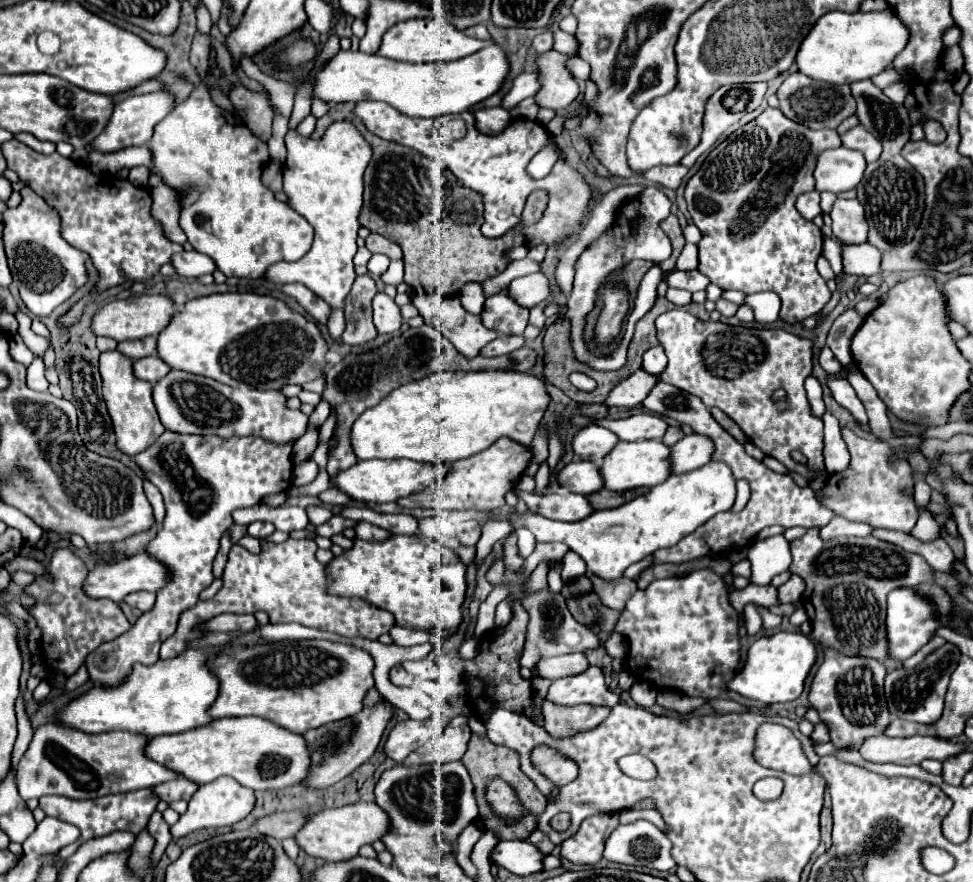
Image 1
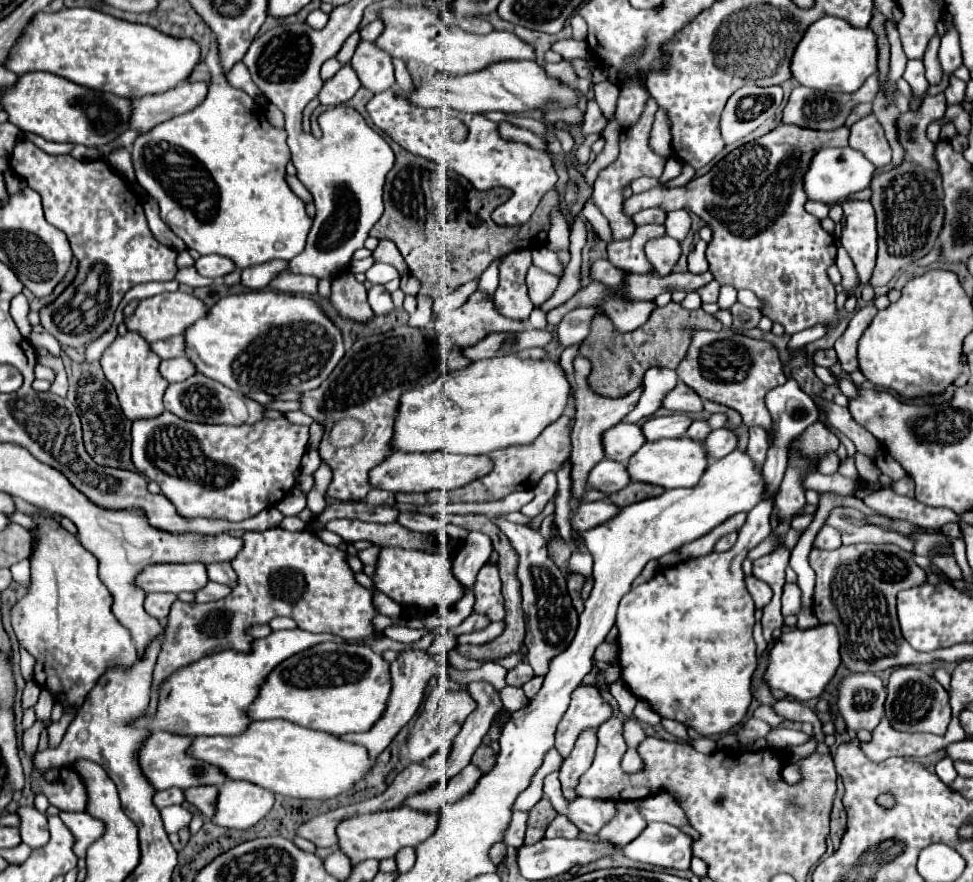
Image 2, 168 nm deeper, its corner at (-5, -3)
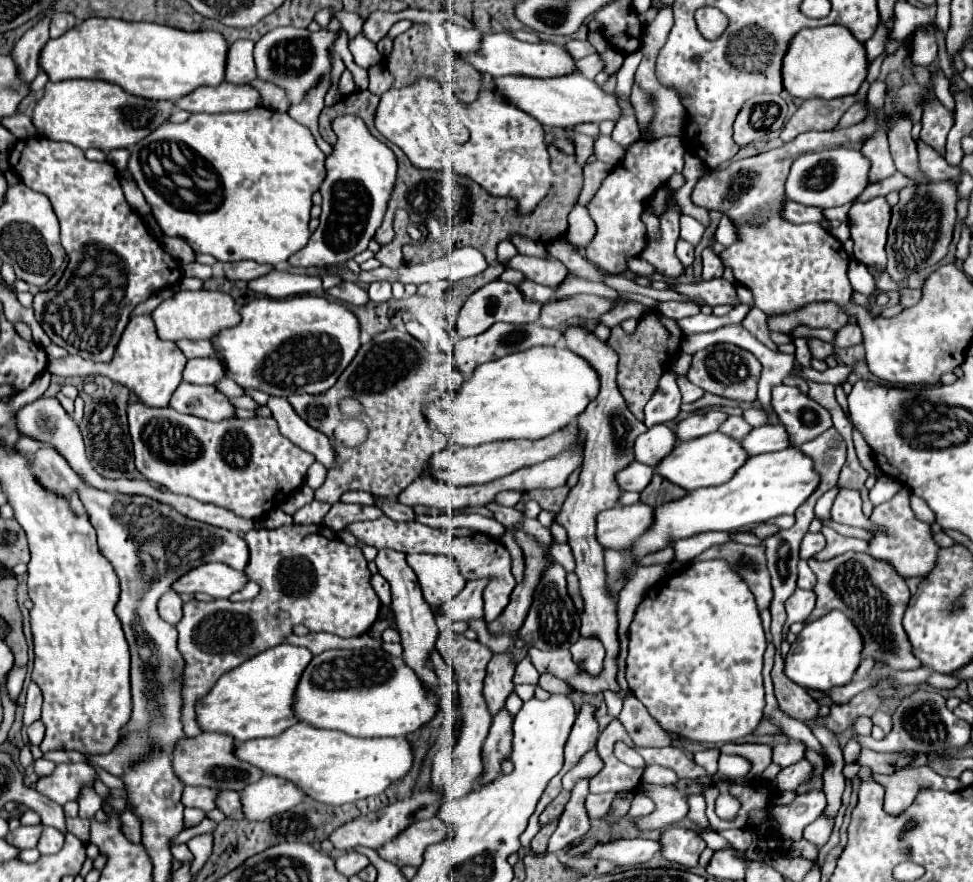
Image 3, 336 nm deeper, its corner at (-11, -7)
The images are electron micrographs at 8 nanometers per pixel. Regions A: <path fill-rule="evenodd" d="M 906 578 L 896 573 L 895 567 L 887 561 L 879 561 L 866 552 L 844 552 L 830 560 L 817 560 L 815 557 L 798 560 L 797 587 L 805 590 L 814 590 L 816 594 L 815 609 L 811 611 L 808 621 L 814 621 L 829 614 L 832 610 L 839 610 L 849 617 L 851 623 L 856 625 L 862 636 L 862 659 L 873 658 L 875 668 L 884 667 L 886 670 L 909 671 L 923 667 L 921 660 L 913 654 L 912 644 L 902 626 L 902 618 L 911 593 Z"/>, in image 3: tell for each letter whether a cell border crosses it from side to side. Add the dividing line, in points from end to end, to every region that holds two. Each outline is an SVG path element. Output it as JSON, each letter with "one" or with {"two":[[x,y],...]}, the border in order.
{"A":{"two":[[806,561],[806,564],[815,576],[814,589]]}}

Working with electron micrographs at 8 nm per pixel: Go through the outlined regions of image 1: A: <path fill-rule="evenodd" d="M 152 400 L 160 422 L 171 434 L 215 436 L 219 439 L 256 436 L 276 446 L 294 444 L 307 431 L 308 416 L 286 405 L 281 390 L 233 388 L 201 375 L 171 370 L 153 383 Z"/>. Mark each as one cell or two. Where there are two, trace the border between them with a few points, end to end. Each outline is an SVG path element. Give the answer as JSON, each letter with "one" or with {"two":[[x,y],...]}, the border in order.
{"A":"one"}

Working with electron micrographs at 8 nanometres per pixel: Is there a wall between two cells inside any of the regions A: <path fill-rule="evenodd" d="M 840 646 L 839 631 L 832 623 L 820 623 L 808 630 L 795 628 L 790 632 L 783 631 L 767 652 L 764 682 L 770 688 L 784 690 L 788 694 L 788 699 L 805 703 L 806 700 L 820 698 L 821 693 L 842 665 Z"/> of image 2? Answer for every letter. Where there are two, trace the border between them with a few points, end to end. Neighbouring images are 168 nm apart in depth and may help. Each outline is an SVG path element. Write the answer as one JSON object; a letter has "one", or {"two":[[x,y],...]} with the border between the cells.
{"A":"one"}

